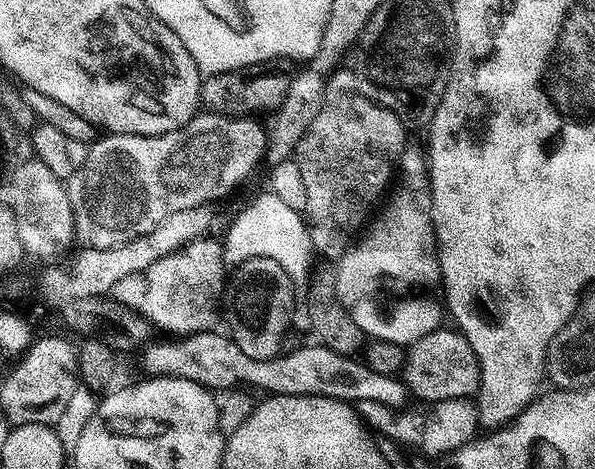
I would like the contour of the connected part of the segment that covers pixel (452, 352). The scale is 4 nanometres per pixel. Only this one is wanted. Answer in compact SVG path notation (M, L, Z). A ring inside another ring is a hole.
M441 329L434 333L426 333L426 337L422 337L417 343L411 344L406 351L402 372L404 384L407 385L409 392L415 398L417 395L418 398L425 399L428 405L435 405L451 399L471 400L480 390L480 362L478 357L474 353L474 349L470 349L470 341L466 341L466 337L460 334L459 330L451 330Z

